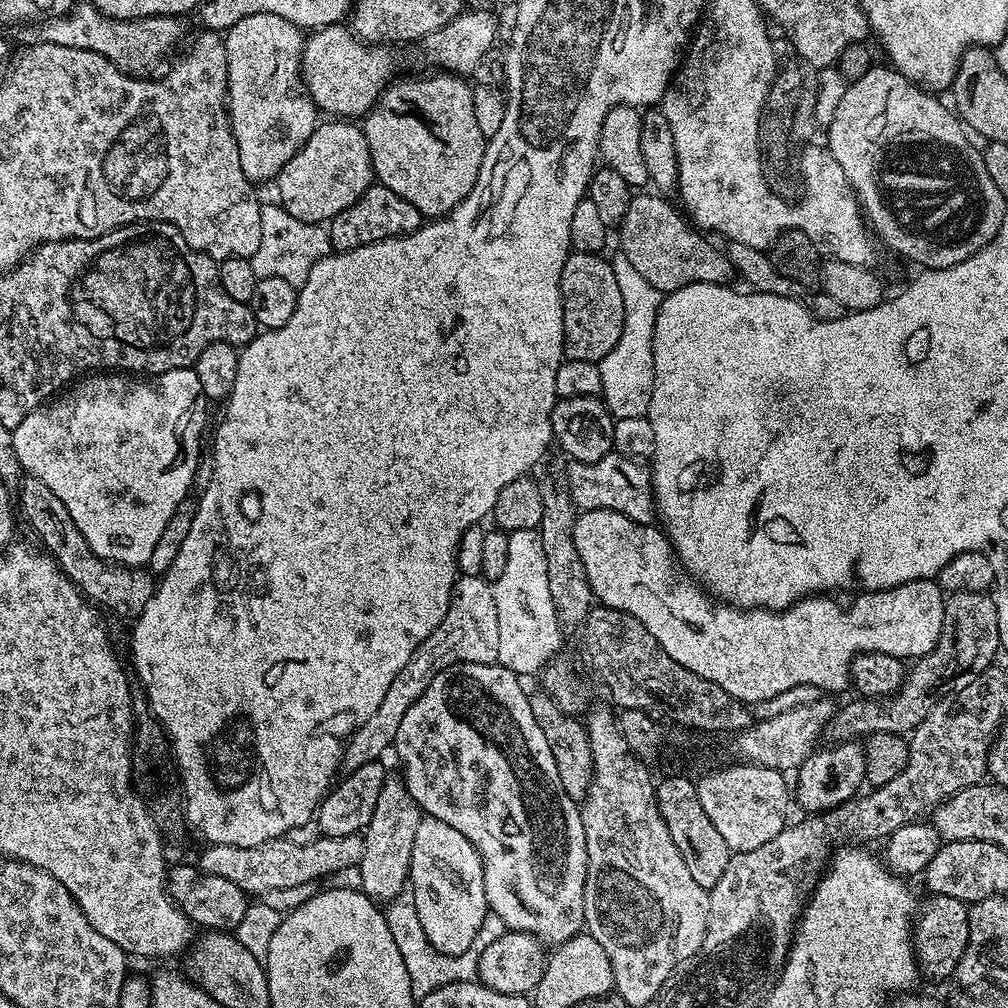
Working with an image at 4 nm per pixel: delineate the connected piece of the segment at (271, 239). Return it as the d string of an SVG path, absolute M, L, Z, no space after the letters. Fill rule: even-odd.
M274 202L261 205L259 218L261 219L261 241L258 250L249 257L256 278L281 278L297 288L304 285L313 265L331 253L331 240L327 229L323 225L306 223L294 218Z

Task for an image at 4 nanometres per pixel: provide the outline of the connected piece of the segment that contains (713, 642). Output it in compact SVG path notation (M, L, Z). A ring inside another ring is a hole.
M599 508L577 515L572 537L578 548L578 558L582 558L582 566L586 566L592 595L603 607L622 610L638 618L674 662L714 681L726 690L726 694L749 706L775 698L796 686L816 687L824 694L843 693L842 660L851 665L859 652L877 652L880 649L880 622L890 620L892 616L944 616L946 596L935 579L911 580L890 590L864 592L845 608L835 604L832 601L835 599L817 594L780 611L767 608L741 610L723 602L717 603L691 576L681 571L672 543L659 527L639 524L626 518L626 514ZM828 616L838 616L838 622L828 626Z

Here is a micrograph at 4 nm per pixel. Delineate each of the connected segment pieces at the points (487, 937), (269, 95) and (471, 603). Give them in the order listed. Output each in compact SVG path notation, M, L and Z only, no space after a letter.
M397 898L391 901L387 905L386 915L390 934L394 934L394 942L398 946L399 953L402 954L402 962L406 964L406 974L410 974L412 995L417 998L447 984L473 979L476 976L476 961L479 954L482 950L486 950L486 946L498 942L498 938L506 931L502 918L490 914L482 922L470 950L466 950L461 956L444 956L430 946L426 938L426 930L422 930L422 922L418 922L418 912L414 910L411 899Z
M250 14L250 18L242 18L242 22L234 22L234 26L229 28L224 36L226 62L228 63L228 121L232 127L234 142L238 146L238 162L242 162L242 170L246 174L246 178L253 182L268 179L271 181L279 176L282 166L286 166L286 162L290 162L290 158L294 158L294 154L298 154L298 150L302 150L302 146L316 129L318 109L308 93L301 90L301 52L304 48L305 39L305 33L301 28L294 26L294 22L286 22L286 18L278 18L278 14Z
M460 576L456 587L452 590L452 601L446 610L446 618L418 646L418 650L402 666L402 670L390 682L390 690L382 697L382 702L354 735L348 737L344 745L342 768L345 773L358 770L358 766L379 761L384 751L391 749L396 743L398 726L402 726L402 714L410 710L414 702L430 686L430 682L443 668L452 664L495 664L498 661L498 606L493 585L483 576Z

